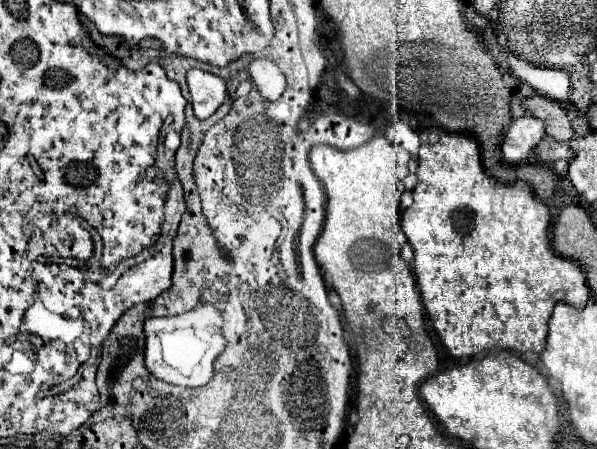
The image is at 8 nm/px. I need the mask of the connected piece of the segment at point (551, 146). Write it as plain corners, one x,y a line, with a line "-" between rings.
542,140
535,148
535,154
541,163
552,163
559,159
571,160
574,157
573,150
563,142
554,140

